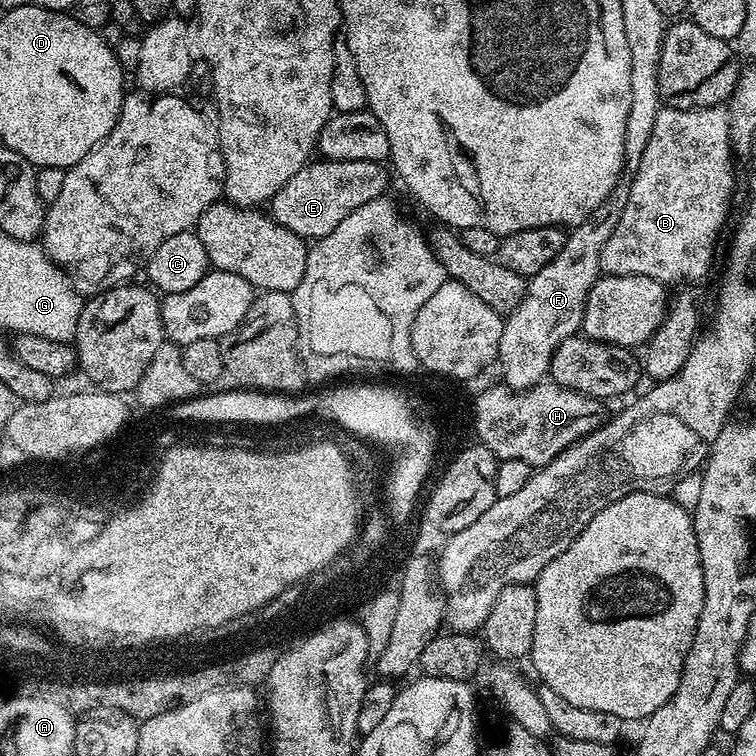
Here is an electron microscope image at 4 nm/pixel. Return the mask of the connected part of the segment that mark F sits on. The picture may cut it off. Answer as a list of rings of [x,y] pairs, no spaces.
[[[623,191],[613,192],[602,206],[594,209],[587,220],[575,225],[565,235],[558,258],[542,266],[538,274],[530,277],[520,305],[507,313],[502,326],[498,365],[504,375],[503,383],[509,389],[535,388],[549,375],[552,356],[558,346],[581,331],[588,291],[602,275],[600,255],[606,246],[606,238],[614,234],[614,226],[618,226],[618,218],[622,218],[625,199]]]

